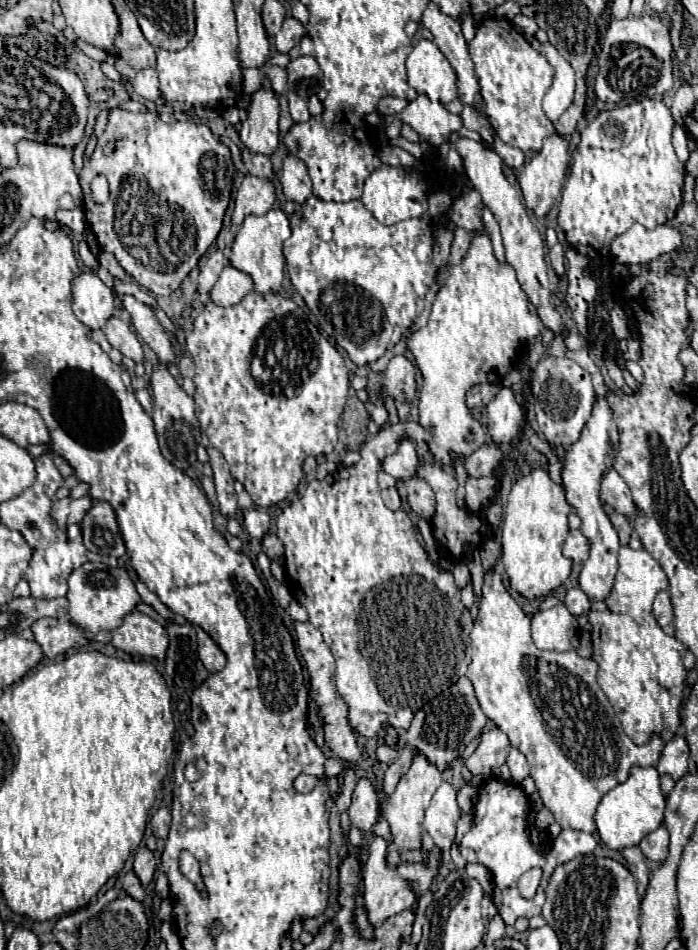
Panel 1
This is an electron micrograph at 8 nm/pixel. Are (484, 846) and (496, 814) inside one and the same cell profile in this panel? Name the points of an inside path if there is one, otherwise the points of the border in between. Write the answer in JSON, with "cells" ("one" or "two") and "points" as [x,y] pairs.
{"cells":"one","points":[[502,836]]}

